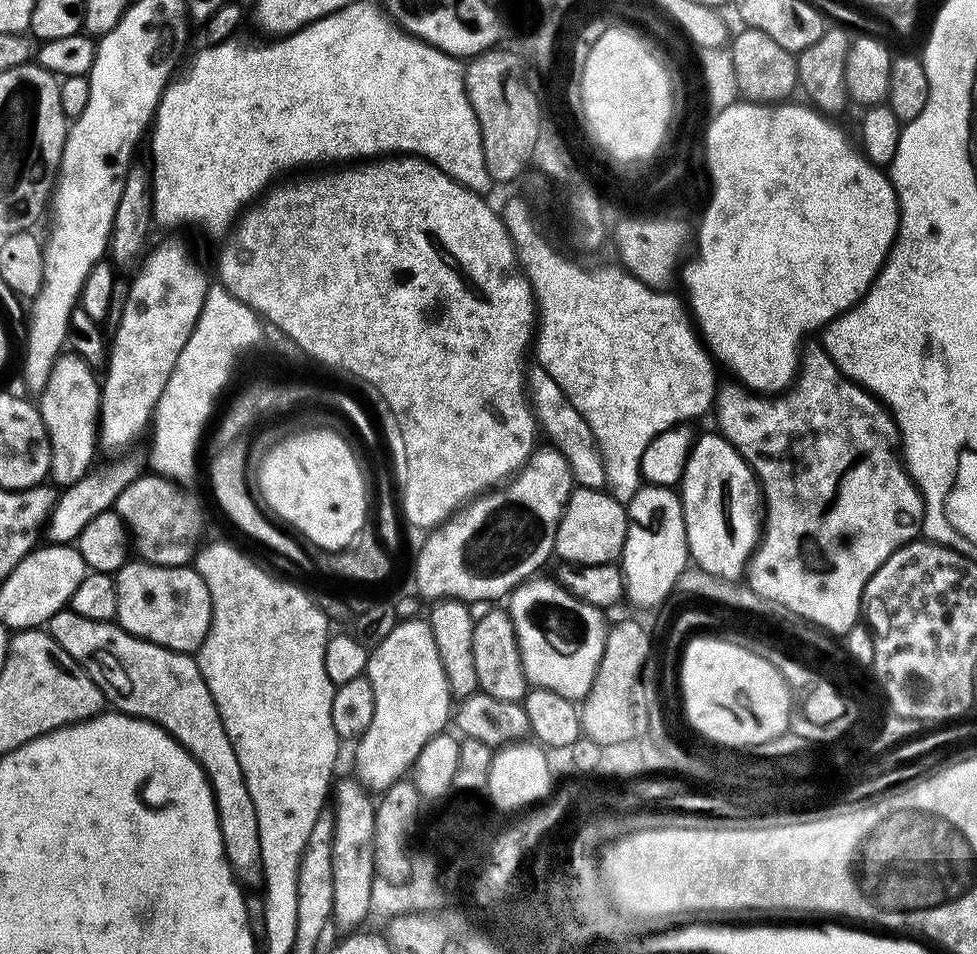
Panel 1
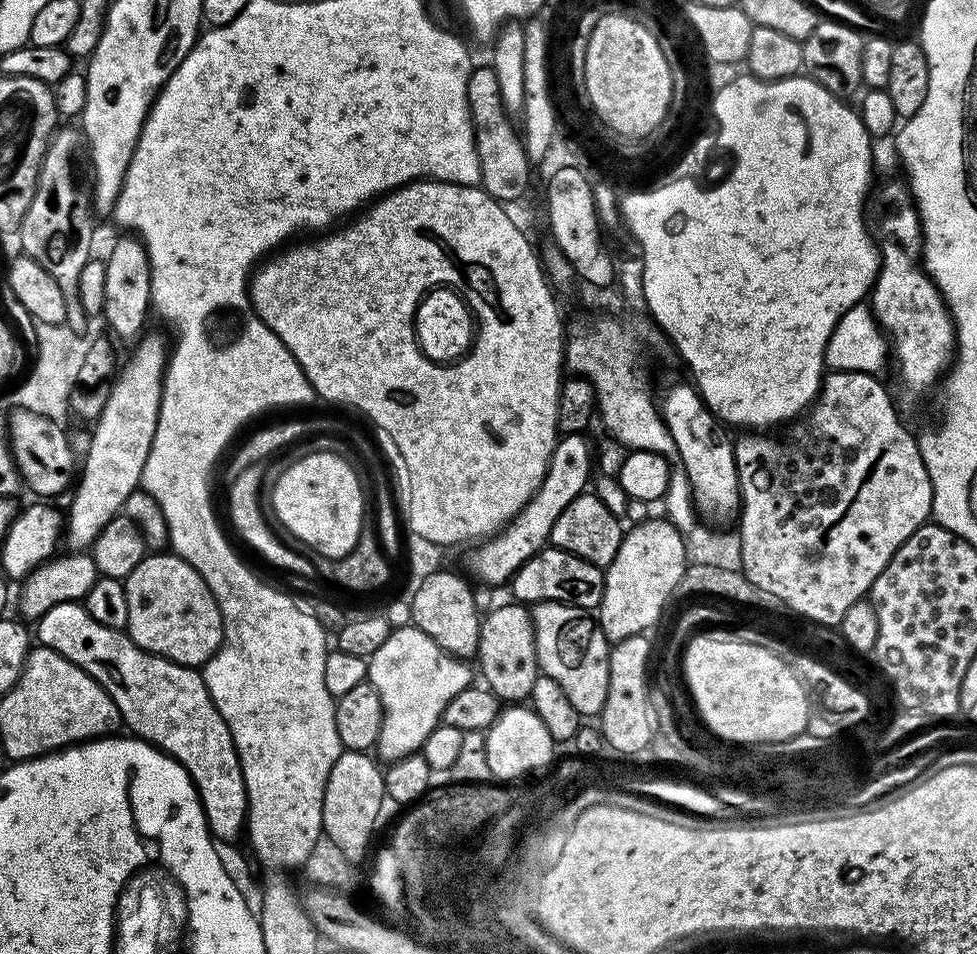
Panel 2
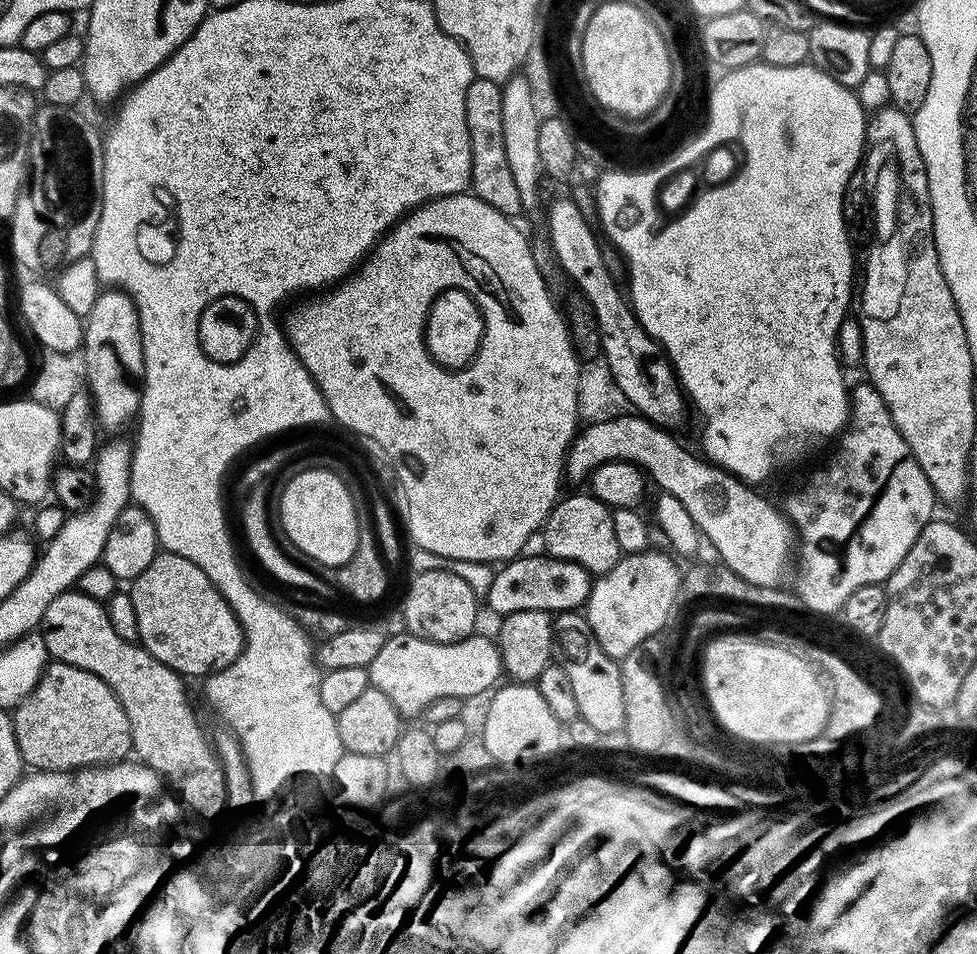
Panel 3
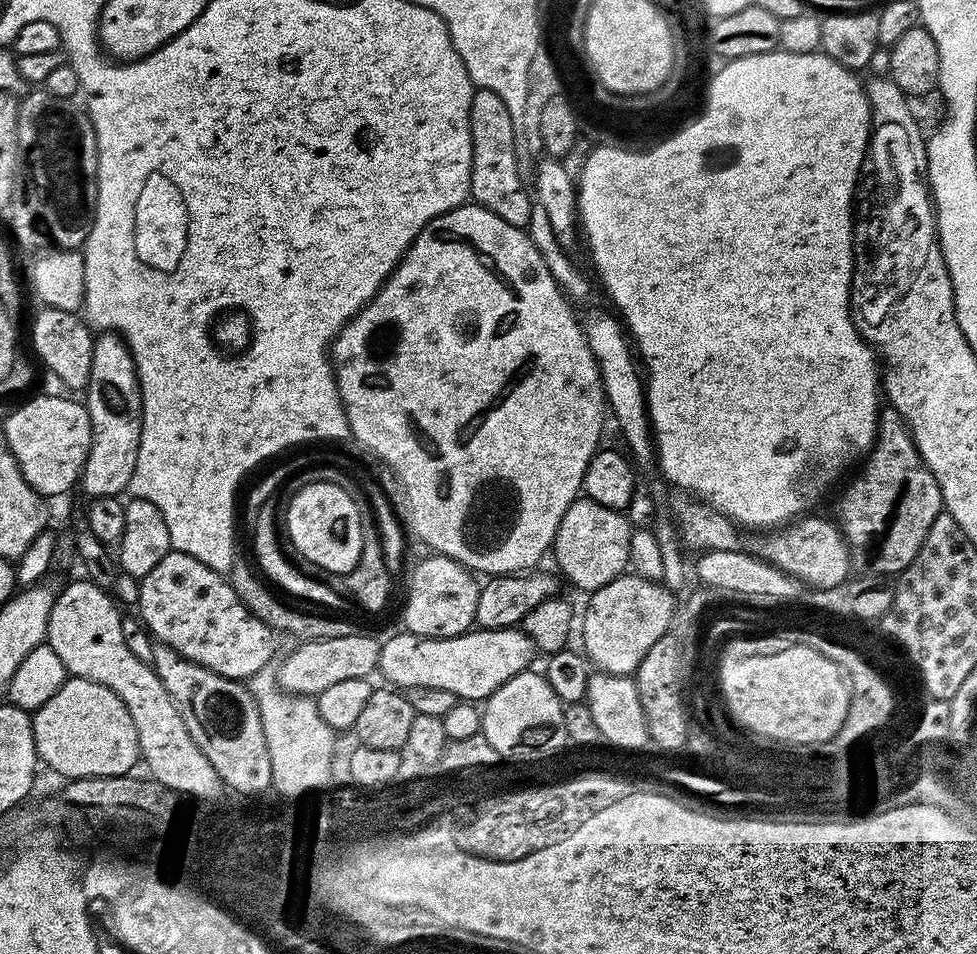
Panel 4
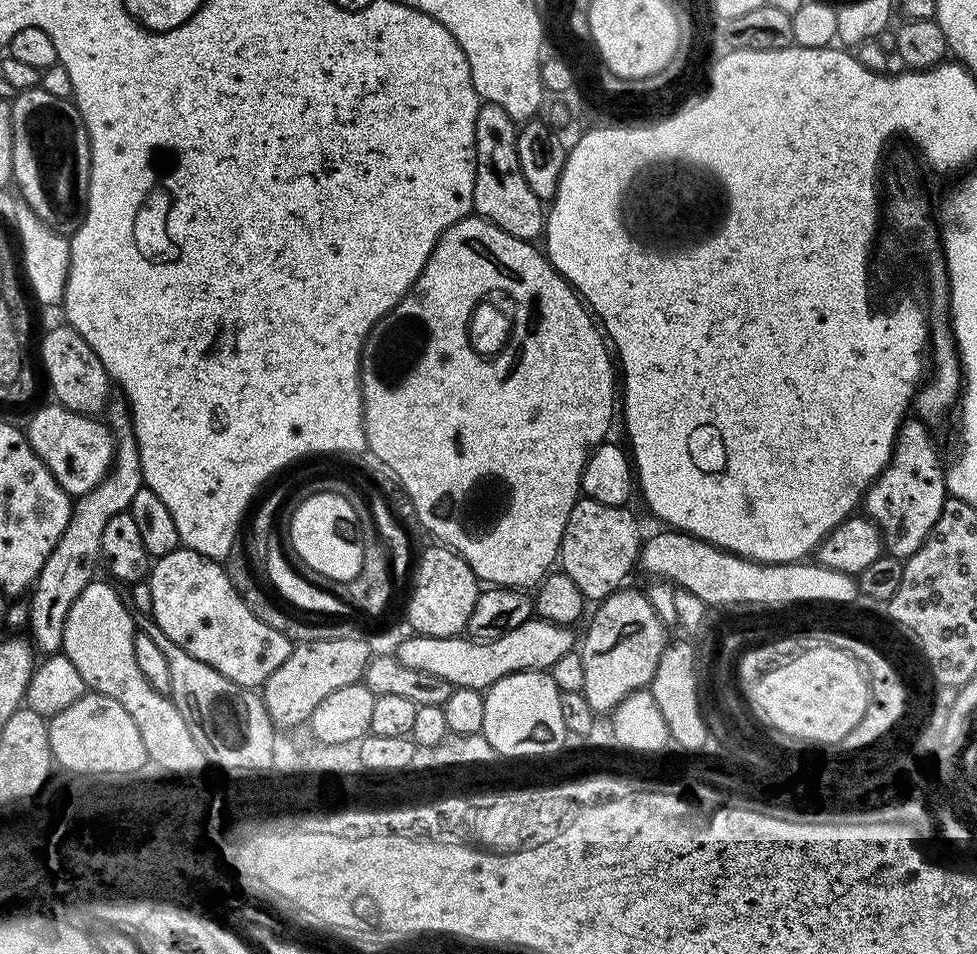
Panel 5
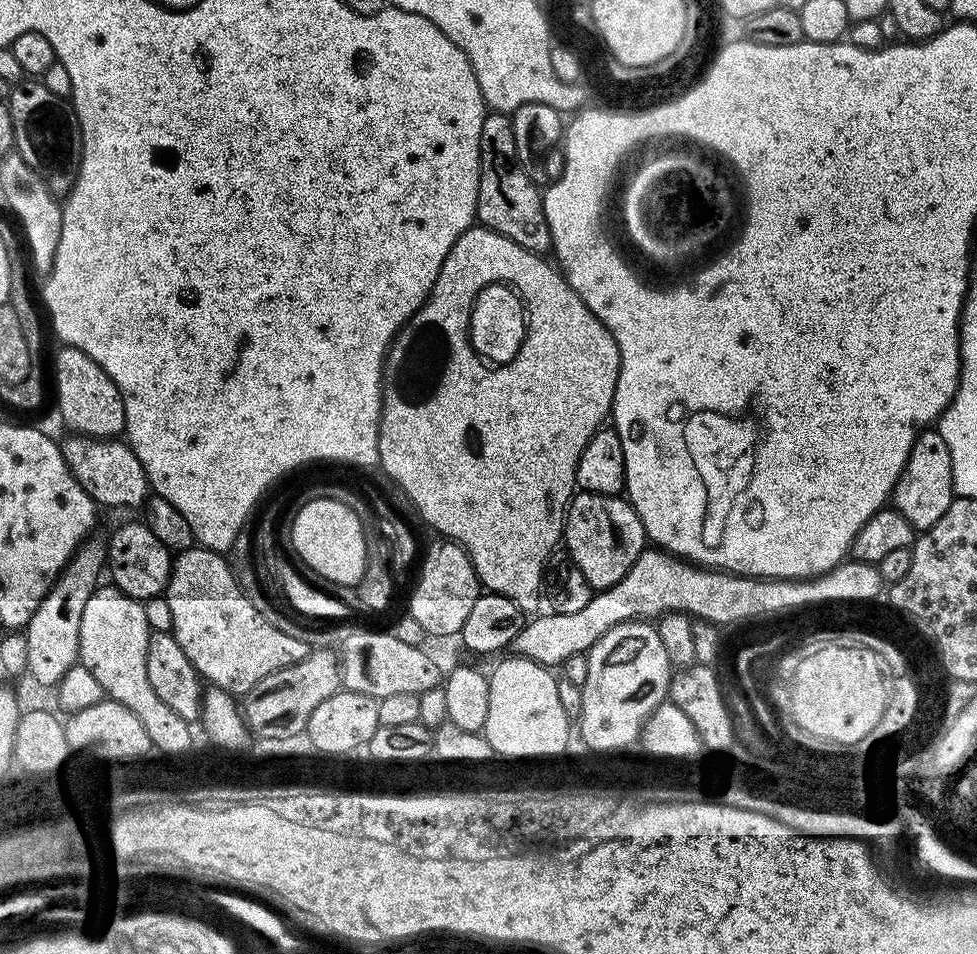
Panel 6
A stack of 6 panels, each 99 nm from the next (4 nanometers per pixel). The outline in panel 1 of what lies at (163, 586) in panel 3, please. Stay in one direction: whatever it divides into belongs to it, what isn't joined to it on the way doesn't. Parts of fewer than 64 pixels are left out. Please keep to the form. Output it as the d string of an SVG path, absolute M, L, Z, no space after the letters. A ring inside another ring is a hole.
M132 558L114 573L114 579L118 590L115 623L132 636L175 652L195 654L200 651L212 628L212 603L210 590L206 590L206 582L195 567L171 568Z

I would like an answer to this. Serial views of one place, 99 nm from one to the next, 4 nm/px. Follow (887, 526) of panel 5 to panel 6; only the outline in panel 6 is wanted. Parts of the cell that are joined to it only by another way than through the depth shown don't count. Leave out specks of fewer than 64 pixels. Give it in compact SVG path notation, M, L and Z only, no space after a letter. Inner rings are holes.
M925 430L914 442L906 466L896 484L894 507L912 523L913 528L923 530L934 526L934 522L938 522L938 518L942 518L942 514L946 514L953 499L954 485L952 483L950 446L946 446L946 438L942 438L942 434L938 430Z

